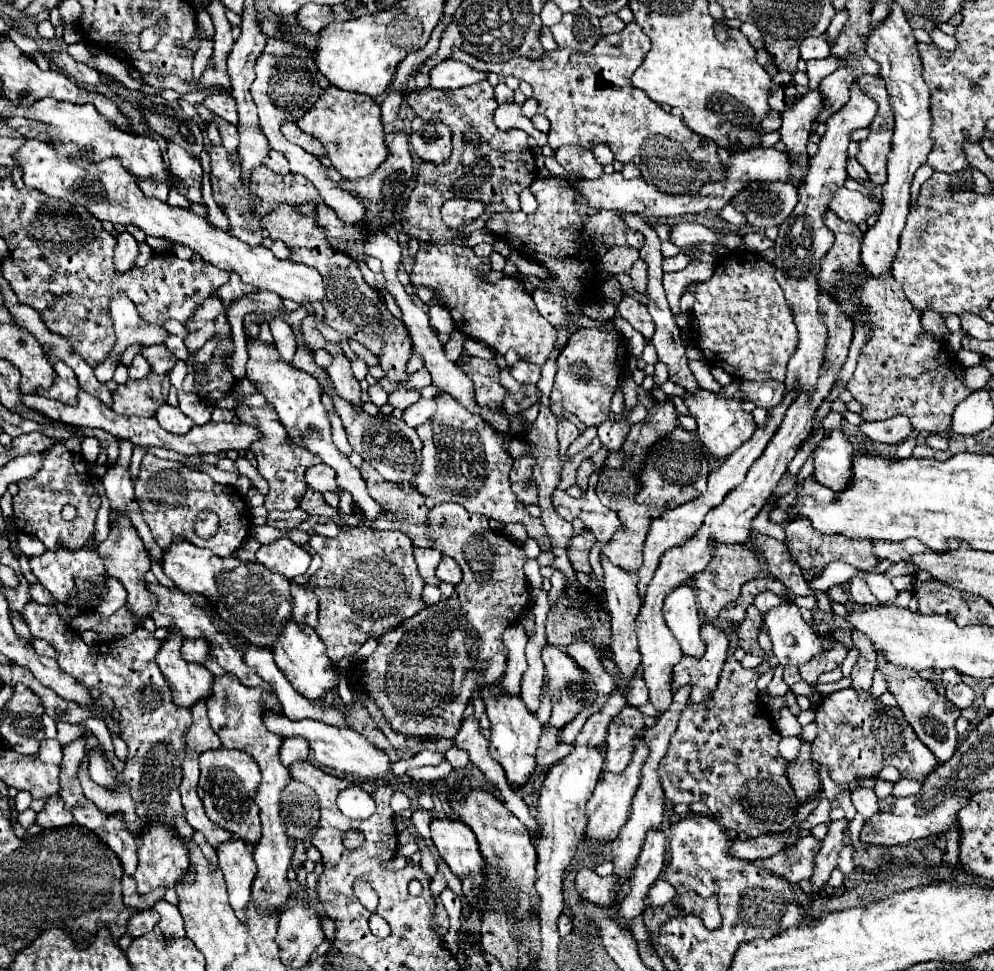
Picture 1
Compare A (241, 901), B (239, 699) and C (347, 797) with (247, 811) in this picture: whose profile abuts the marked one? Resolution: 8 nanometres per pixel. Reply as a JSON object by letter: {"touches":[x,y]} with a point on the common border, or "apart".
{"A":{"touches":[244,841]},"B":{"touches":[257,787]},"C":"apart"}

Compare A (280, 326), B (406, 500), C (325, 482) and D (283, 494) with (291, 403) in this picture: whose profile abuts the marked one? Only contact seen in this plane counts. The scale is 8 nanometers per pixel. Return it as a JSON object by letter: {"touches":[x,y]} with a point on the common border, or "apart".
{"A":{"touches":[276,346]},"B":{"touches":[372,498]},"C":{"touches":[334,473]},"D":{"touches":[288,436]}}

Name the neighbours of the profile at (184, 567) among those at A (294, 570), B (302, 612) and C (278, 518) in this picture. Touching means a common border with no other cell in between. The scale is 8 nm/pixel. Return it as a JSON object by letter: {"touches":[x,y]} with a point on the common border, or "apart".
{"A":{"touches":[274,571]},"B":{"touches":[291,599]},"C":"apart"}

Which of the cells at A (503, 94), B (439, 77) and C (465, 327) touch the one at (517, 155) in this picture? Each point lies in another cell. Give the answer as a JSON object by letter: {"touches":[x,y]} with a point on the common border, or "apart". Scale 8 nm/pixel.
{"A":{"touches":[495,97]},"B":{"touches":[456,88]},"C":{"touches":[436,242]}}

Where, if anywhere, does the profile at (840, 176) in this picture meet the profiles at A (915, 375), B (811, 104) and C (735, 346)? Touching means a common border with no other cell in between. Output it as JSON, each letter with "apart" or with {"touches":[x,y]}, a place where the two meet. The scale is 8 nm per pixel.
{"A":{"touches":[827,251]},"B":{"touches":[806,166]},"C":{"touches":[792,315]}}

